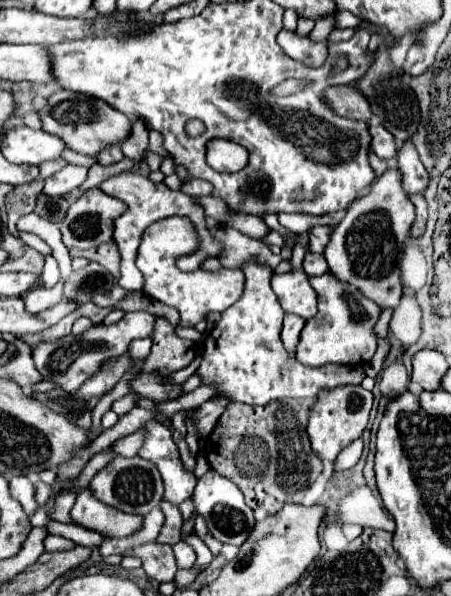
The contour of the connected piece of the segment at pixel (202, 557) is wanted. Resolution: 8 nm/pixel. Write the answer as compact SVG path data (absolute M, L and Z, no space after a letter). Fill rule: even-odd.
M194 533L182 536L181 540L184 540L188 544L190 544L196 552L197 559L193 567L201 570L204 570L206 567L208 567L208 565L213 560L213 556L209 548L205 545L205 543ZM208 556L209 556L209 561L208 561Z

